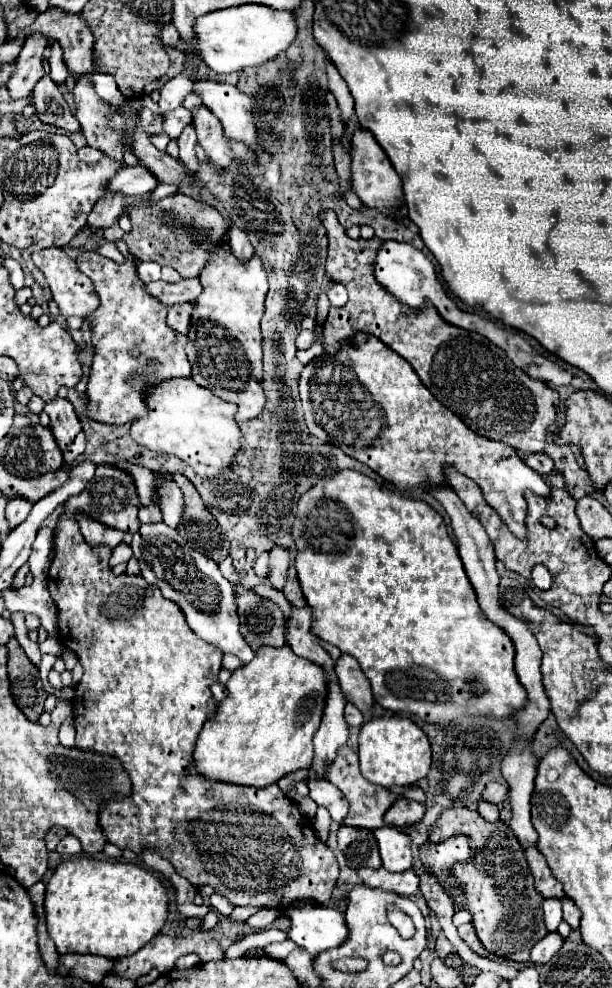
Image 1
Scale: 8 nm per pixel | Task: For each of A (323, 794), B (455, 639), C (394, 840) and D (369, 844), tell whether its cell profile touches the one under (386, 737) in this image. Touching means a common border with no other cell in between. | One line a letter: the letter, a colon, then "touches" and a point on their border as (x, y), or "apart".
A: apart
B: touches (398, 713)
C: apart
D: apart

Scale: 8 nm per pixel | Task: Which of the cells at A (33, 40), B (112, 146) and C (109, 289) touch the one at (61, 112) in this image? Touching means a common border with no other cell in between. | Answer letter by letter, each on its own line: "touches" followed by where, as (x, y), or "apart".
A: touches (37, 82)
B: touches (78, 122)
C: apart

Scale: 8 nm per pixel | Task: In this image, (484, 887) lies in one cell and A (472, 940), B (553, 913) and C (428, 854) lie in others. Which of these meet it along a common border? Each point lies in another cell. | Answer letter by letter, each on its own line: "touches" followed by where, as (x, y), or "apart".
A: touches (479, 938)
B: touches (543, 916)
C: touches (457, 862)

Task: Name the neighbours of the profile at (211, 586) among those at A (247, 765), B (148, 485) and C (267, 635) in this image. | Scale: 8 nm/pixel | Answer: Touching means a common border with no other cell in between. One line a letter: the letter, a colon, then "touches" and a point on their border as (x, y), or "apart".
A: touches (251, 660)
B: touches (169, 525)
C: touches (240, 631)

